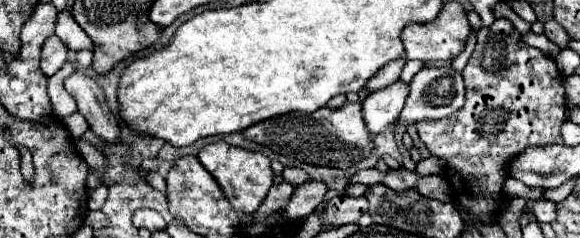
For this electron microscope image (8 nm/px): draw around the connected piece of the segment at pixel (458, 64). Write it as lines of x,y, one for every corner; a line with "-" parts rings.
472,31
469,37
469,41
467,41
467,45
465,46
463,53
458,55
452,62
452,67
456,72
461,73
463,71
474,51
475,45
476,37
474,35
474,32

